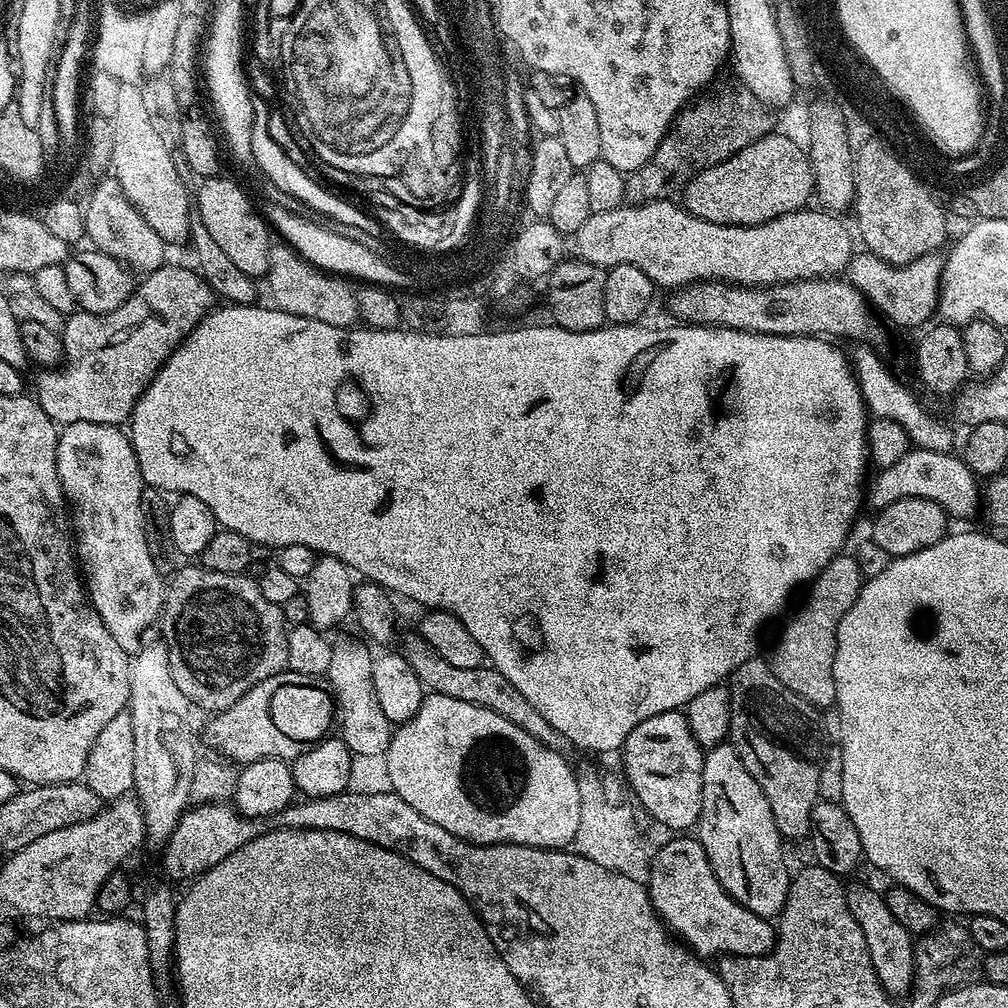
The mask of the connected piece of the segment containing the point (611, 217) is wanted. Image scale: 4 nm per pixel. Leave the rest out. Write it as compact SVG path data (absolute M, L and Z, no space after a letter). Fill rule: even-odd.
M655 200L649 204L621 206L614 210L594 212L590 218L586 218L586 223L582 225L582 230L578 230L574 237L574 243L576 243L575 255L579 259L590 262L594 266L605 270L619 264L638 266L638 270L642 270L642 274L646 274L646 278L650 278L657 289L668 288L667 290L675 290L683 284L698 284L701 282L715 282L717 280L724 280L728 284L741 284L747 288L768 288L771 284L789 284L795 280L823 280L825 278L839 277L845 271L854 253L852 236L848 233L847 226L840 221L841 217L839 215L833 214L828 210L819 210L820 212L812 211L801 210L799 212L791 212L790 214L782 214L782 218L774 218L765 224L742 226L741 224L715 224L714 222L706 222L702 218L690 214L683 206L672 200Z

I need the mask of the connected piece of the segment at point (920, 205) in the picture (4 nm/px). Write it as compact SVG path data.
M868 140L854 152L852 173L856 187L856 224L860 227L860 236L864 239L863 247L867 251L887 263L903 265L943 249L946 234L940 212L936 212L936 204L932 204L928 196L924 196L924 188L920 188L920 184L905 172L904 160L895 151L885 147L880 140L879 142Z

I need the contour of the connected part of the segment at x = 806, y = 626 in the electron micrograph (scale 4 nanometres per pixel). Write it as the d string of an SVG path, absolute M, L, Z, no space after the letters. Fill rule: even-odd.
M835 556L816 579L807 585L808 597L800 604L800 609L789 618L776 640L776 649L770 655L772 673L786 686L794 690L798 698L806 698L817 710L831 709L836 702L834 686L834 654L836 653L836 631L840 619L854 606L866 579L860 573L860 564L852 556Z

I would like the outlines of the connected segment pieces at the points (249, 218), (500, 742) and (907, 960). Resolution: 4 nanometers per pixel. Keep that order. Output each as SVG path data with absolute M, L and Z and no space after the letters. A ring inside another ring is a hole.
M227 175L210 176L199 181L200 189L194 192L194 209L201 215L201 222L210 230L214 241L222 246L223 251L238 266L242 273L253 278L267 277L270 266L270 228L264 216L258 211L257 205L248 201L248 196L232 180L227 180Z
M428 692L424 697L422 706L418 706L418 714L410 718L406 723L399 725L392 733L388 750L384 753L387 769L390 770L390 782L392 791L402 798L422 818L442 826L442 830L450 830L458 838L470 841L471 844L521 844L531 848L550 848L553 850L564 850L575 841L578 834L578 818L580 817L580 791L576 781L577 773L572 772L568 765L568 756L562 752L555 752L548 748L538 738L526 734L522 726L514 726L510 718L502 718L502 714L494 714L494 710L486 710L482 706L474 706L470 702L461 702L459 698L446 698L446 694Z
M856 884L846 892L850 914L854 914L854 922L862 930L862 938L866 938L866 950L870 950L870 962L878 974L878 982L893 998L904 998L911 993L912 975L915 974L912 950L914 947L913 933L905 929L901 922L885 904L885 897L868 884Z

